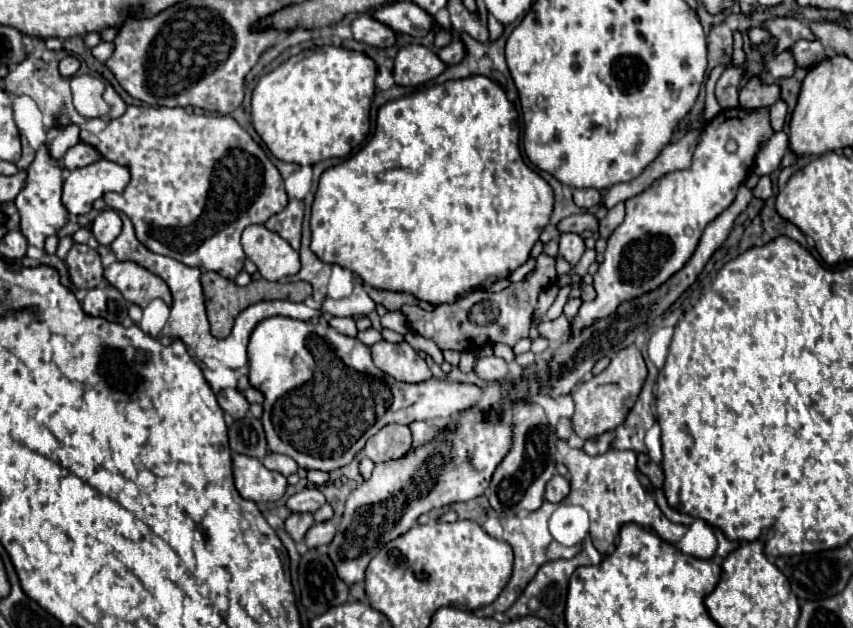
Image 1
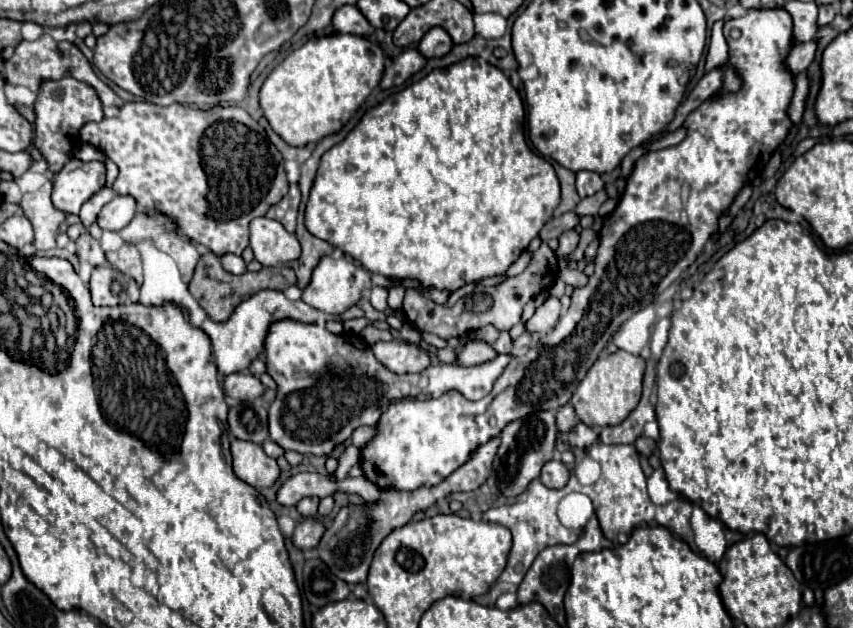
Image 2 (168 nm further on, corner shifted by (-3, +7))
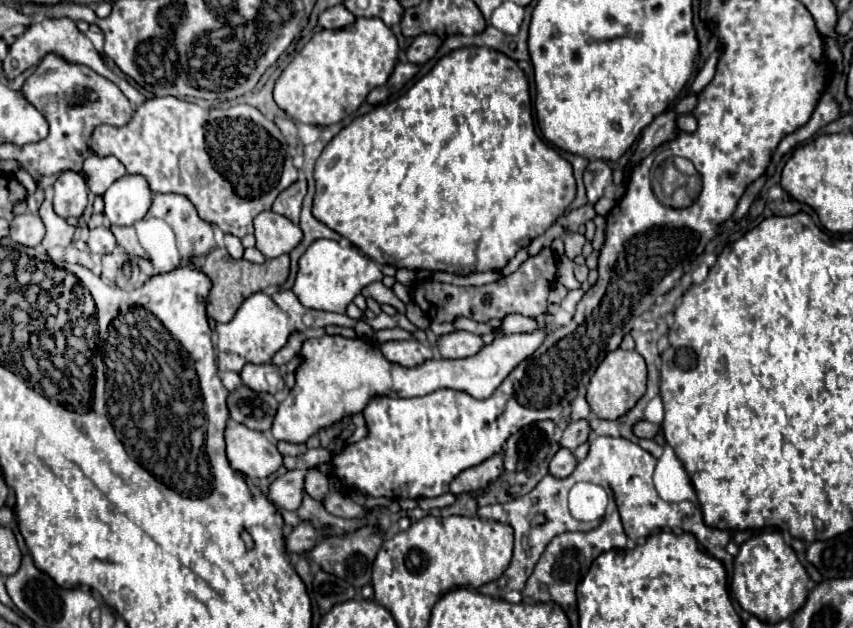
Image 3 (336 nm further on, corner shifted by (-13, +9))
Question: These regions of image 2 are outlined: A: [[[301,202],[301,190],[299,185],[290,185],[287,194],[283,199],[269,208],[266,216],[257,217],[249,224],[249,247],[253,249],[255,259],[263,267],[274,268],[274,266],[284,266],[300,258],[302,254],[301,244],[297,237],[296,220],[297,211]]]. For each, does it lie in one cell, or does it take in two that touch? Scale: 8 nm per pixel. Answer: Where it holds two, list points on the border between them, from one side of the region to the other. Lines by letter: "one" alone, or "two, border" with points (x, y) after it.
A: two, border (265, 216), (276, 219), (289, 232), (294, 234)

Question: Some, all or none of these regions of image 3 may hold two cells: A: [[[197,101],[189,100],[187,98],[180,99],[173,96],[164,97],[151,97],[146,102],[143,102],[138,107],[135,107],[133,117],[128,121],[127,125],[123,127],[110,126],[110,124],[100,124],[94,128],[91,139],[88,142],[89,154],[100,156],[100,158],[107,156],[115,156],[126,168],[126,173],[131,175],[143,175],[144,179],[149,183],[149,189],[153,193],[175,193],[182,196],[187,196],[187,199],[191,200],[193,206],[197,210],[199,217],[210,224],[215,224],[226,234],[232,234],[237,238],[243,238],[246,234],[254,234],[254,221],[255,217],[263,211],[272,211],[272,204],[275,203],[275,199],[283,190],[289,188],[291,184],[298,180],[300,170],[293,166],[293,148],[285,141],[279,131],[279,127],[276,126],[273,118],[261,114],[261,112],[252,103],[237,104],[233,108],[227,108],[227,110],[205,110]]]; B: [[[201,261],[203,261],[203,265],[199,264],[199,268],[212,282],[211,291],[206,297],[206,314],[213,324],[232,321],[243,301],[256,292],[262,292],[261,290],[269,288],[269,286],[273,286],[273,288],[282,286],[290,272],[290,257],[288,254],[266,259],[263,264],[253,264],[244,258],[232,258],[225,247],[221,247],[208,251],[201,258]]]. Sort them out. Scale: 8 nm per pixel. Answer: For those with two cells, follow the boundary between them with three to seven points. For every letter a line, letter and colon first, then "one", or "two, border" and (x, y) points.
A: one
B: one

